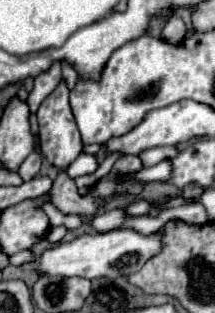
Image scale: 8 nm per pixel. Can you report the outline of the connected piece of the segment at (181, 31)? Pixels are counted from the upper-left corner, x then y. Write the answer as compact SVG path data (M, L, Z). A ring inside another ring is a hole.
M173 16L165 24L165 28L161 30L161 38L165 42L169 42L169 44L179 44L185 38L185 24L183 24L183 20L179 16Z

